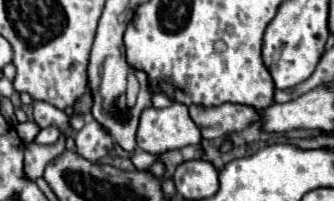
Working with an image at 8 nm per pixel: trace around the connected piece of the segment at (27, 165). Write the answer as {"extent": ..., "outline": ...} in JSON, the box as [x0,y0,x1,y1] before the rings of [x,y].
{"extent":[23,135,66,181],"outline":[[[61,135],[61,139],[55,145],[35,145],[27,143],[25,145],[25,161],[23,161],[23,173],[27,179],[37,181],[43,175],[45,165],[61,155],[65,151],[66,138]]]}

